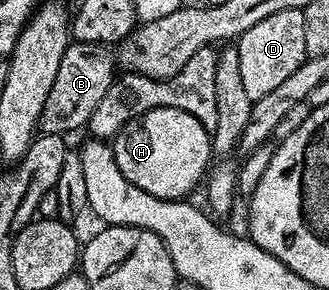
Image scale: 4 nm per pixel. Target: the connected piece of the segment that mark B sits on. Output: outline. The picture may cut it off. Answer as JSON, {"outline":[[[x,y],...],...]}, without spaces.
{"outline":[[[100,43],[70,46],[60,61],[52,93],[48,93],[48,101],[44,101],[42,116],[38,121],[41,134],[65,136],[66,131],[74,131],[77,127],[85,128],[96,105],[100,105],[100,100],[104,93],[108,93],[115,78],[116,55],[109,46]]]}

